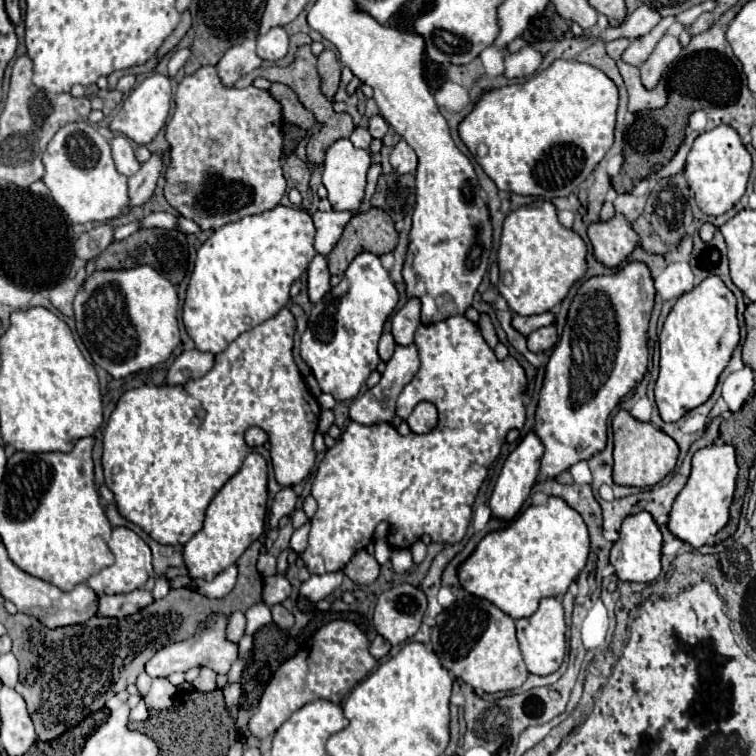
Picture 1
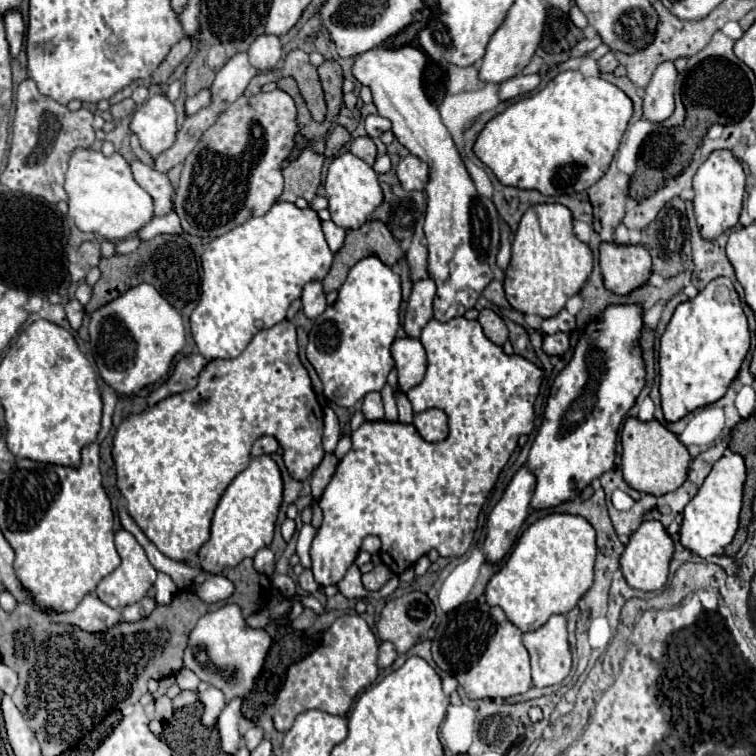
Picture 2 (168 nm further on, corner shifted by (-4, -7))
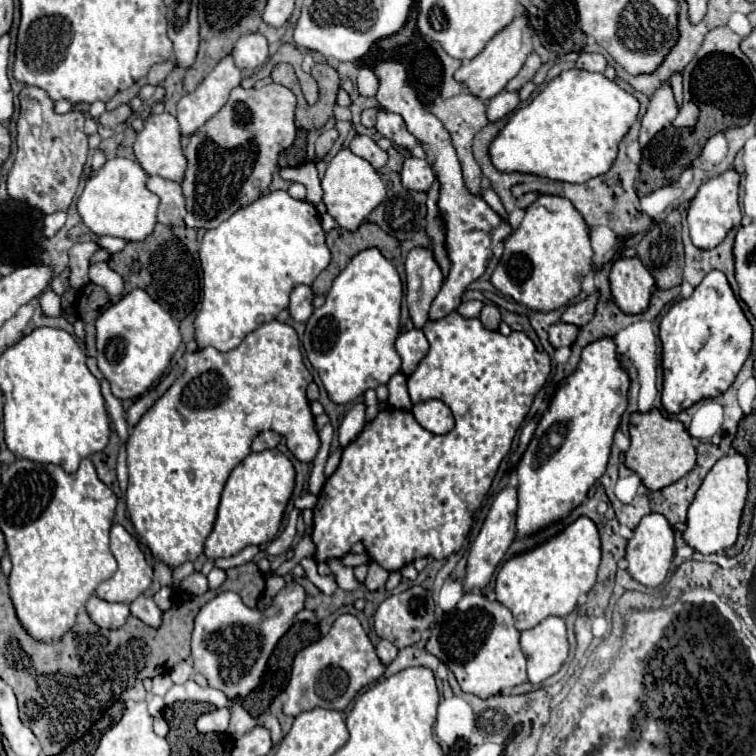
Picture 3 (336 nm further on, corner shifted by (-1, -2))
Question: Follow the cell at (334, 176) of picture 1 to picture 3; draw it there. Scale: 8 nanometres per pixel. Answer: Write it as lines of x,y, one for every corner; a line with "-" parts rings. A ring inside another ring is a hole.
340,149
334,159
328,163
328,169
321,179
323,190
322,201
328,207
328,213
338,221
340,227
348,231
356,231
360,223
366,221
372,209
376,209
386,197
386,187
376,173
376,169
362,157
354,155
350,149

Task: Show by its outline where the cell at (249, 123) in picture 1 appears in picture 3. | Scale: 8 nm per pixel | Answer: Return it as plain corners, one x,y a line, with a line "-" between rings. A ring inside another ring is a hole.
270,83
262,89
236,87
230,93
226,105
190,137
190,143
184,149
188,167
184,171
182,181
182,195
186,199
184,223
188,229
216,229
238,209
262,197
262,191
270,187
272,175
278,169
278,155
294,143
296,137
294,109
296,109
294,93
280,83

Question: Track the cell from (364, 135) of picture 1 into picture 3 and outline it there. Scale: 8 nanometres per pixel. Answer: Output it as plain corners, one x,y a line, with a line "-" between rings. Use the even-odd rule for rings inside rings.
356,135
350,143
350,151
362,159
366,159
374,169
380,169
386,165
386,151
382,151
368,135

